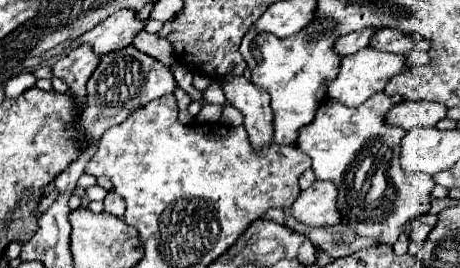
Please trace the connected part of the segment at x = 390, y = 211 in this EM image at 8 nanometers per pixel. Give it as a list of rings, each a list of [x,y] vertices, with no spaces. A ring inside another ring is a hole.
[[[372,95],[360,107],[348,109],[338,101],[324,101],[312,123],[300,129],[296,145],[312,159],[312,171],[318,181],[328,179],[338,189],[338,211],[358,237],[370,237],[386,245],[394,245],[404,227],[418,215],[430,211],[430,193],[434,181],[430,175],[406,175],[400,169],[402,129],[386,127],[384,117],[392,103],[400,103],[398,95]],[[372,171],[384,171],[384,187],[372,185]]]

